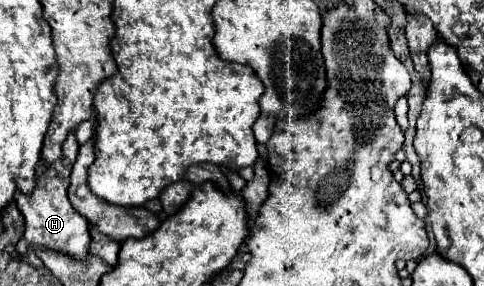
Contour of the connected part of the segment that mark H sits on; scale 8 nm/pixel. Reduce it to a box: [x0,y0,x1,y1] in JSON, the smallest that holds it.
[16,133,90,261]

